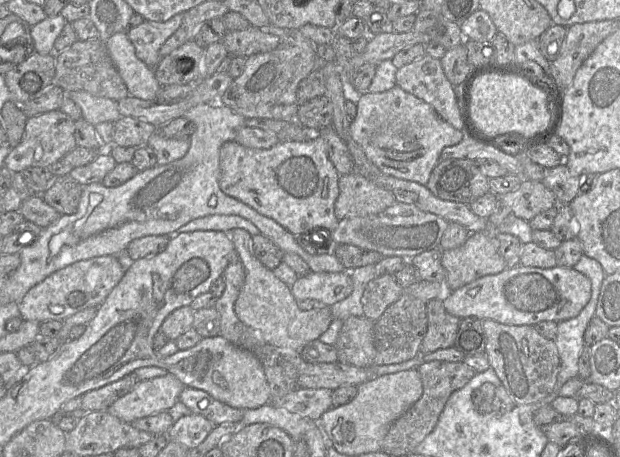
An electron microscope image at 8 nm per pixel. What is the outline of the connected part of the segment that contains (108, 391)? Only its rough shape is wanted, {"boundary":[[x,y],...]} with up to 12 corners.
{"boundary":[[132,372],[115,382],[84,393],[81,406],[107,411],[133,390],[139,379]]}

